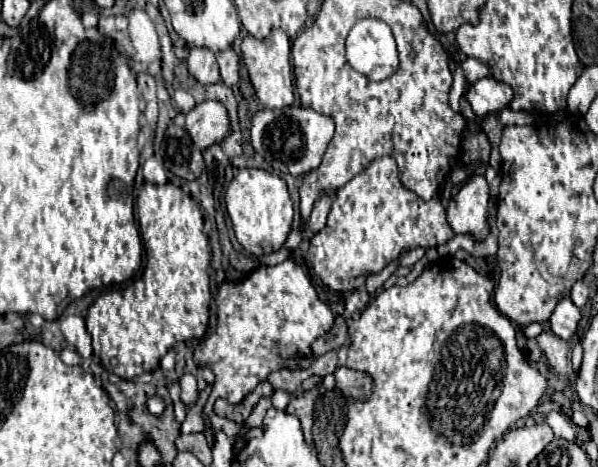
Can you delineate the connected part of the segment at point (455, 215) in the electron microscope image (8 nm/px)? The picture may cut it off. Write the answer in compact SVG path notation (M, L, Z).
M471 175L453 201L447 205L447 219L455 233L473 233L485 237L487 227L489 185L483 175Z

